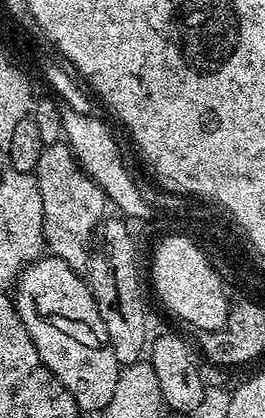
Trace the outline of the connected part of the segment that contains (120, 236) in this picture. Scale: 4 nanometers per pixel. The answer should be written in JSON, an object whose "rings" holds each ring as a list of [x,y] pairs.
{"rings":[[[104,218],[99,221],[91,246],[91,257],[85,269],[85,279],[91,285],[101,322],[105,322],[105,334],[109,334],[113,354],[117,354],[117,362],[121,366],[126,366],[140,363],[148,351],[149,339],[145,326],[149,315],[147,304],[143,301],[143,284],[139,281],[139,268],[135,265],[135,244],[127,229],[128,221],[118,219]]]}

